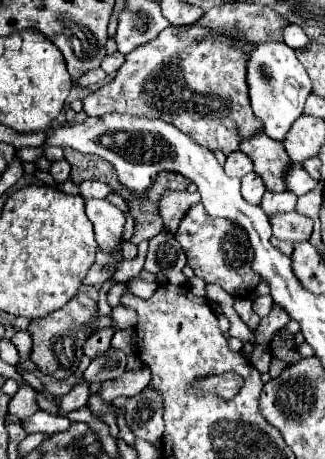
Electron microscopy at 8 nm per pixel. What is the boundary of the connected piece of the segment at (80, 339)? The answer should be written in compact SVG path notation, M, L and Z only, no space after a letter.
M78 292L64 308L44 316L44 318L38 318L38 320L32 320L30 326L28 326L28 332L32 334L32 340L34 340L34 348L32 348L32 362L44 372L44 374L50 374L58 380L64 380L64 378L70 378L80 360L82 360L82 346L84 342L100 328L110 328L114 326L114 320L112 316L100 316L98 318L98 302L90 298L88 292Z

